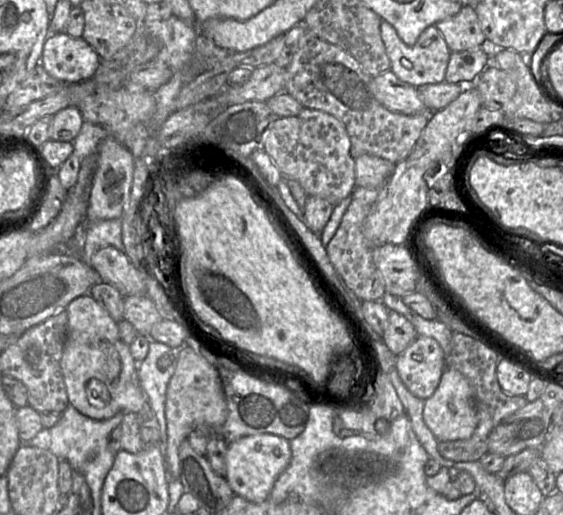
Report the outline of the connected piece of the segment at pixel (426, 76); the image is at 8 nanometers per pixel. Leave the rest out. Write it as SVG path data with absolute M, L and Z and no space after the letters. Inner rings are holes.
M385 20L381 21L380 35L391 63L390 71L398 79L416 88L426 84L437 84L445 81L445 73L451 51L435 25L427 27L413 46L406 45L399 38L395 28Z

